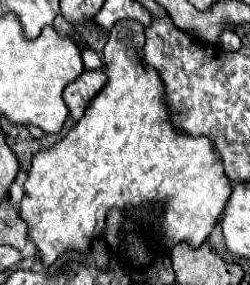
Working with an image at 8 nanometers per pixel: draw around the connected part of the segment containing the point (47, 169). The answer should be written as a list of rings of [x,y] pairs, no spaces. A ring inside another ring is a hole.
[[[132,19],[118,21],[110,29],[108,43],[104,47],[108,85],[92,99],[86,115],[70,129],[70,133],[62,141],[32,157],[32,167],[24,183],[24,197],[18,203],[18,215],[28,225],[28,237],[36,245],[38,259],[42,261],[44,269],[50,269],[50,265],[54,265],[54,261],[68,251],[88,255],[92,241],[104,237],[106,215],[112,207],[120,211],[142,211],[148,205],[162,203],[162,211],[150,217],[148,227],[154,229],[160,247],[172,251],[178,243],[186,241],[192,249],[198,249],[210,235],[230,197],[230,181],[224,175],[220,159],[212,151],[212,143],[206,137],[190,137],[172,127],[168,107],[162,101],[164,85],[152,67],[146,65],[144,69],[142,47],[144,27]],[[122,27],[124,39],[118,37]]]

